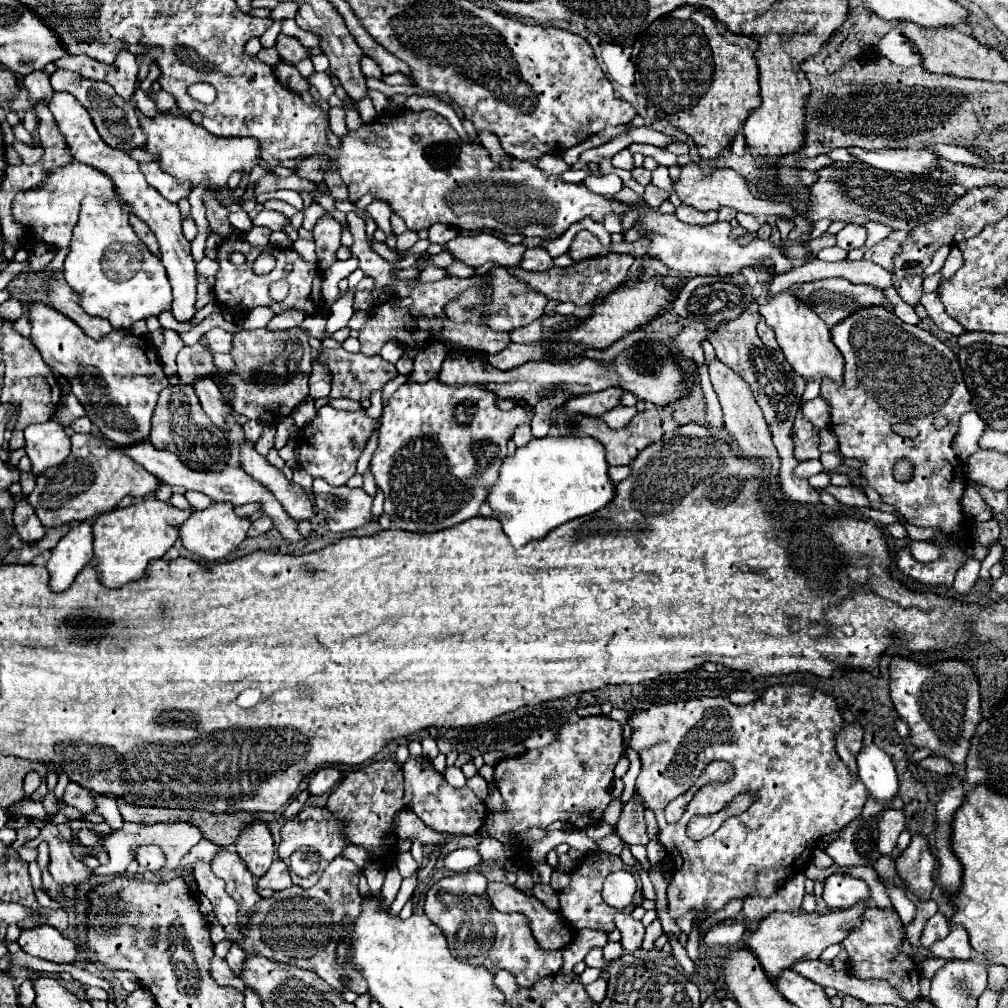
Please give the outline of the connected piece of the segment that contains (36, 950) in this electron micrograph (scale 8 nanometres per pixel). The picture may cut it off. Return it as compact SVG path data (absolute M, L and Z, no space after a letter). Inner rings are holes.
M38 925L34 929L20 929L18 945L22 947L22 951L34 957L54 961L54 963L72 963L76 959L74 941L62 937L60 931L56 931L50 925Z

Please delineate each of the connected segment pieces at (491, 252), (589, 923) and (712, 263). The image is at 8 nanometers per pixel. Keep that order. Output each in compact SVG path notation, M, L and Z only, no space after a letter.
M482 233L476 237L458 235L446 243L448 251L454 253L456 259L470 267L480 267L486 261L494 261L502 267L514 267L524 257L524 245L510 245L508 241L494 237L490 233Z
M606 851L590 853L576 865L568 889L562 889L558 893L560 911L570 927L574 927L574 929L600 929L606 933L614 931L614 907L610 907L602 901L602 883L612 871L618 871L618 869L624 869L622 859L612 855L612 853L606 853Z
M638 205L640 209L640 221L646 225L648 229L648 235L652 235L652 245L648 249L650 255L654 257L660 257L660 261L664 265L668 265L670 269L674 271L680 271L682 275L736 275L736 273L742 273L744 267L752 267L752 269L760 269L764 261L770 261L772 263L772 275L778 275L778 273L788 273L792 271L792 261L772 243L772 241L764 241L764 239L752 239L750 243L742 245L740 243L740 237L730 237L730 231L732 231L732 225L730 223L712 223L712 225L706 225L706 227L696 227L696 225L688 225L684 221L680 221L676 215L660 215L656 209L644 209L642 205Z

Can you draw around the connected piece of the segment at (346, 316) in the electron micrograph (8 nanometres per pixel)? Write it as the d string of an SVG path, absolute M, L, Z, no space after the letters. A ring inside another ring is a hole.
M348 289L344 293L340 293L340 297L334 301L334 305L330 307L330 317L328 317L328 325L326 325L326 333L328 337L346 327L354 309L352 309L352 303L354 303L354 295L356 295L356 289Z

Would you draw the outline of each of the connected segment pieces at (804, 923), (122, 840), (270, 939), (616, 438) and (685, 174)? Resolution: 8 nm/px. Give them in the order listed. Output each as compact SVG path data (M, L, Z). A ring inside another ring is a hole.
M860 901L848 909L832 909L828 913L782 913L772 911L762 919L758 929L746 939L746 947L756 953L770 981L776 981L780 971L792 967L796 959L818 959L822 949L834 943L842 943L852 929L860 927L862 915L868 909L868 901Z
M124 821L122 829L116 829L116 831L108 833L108 835L98 835L98 833L96 833L96 837L98 837L98 843L108 851L108 855L110 855L110 863L104 865L104 867L96 867L96 869L94 869L94 875L92 875L86 882L77 886L81 903L76 906L74 915L77 924L81 924L85 928L88 927L86 917L88 915L89 905L86 899L88 892L98 885L98 877L100 877L100 875L124 873L126 867L136 859L138 849L140 849L140 847L150 847L150 845L158 845L158 847L164 851L166 867L168 867L168 871L174 871L174 869L180 865L182 857L188 855L188 851L190 851L194 845L198 845L198 841L204 839L202 831L200 831L194 823L188 823L188 821L186 821L186 823L184 823L184 821L176 821L176 823L154 823L154 825L146 825L146 823L126 823L126 821Z
M340 857L334 859L326 871L320 875L320 881L310 887L302 889L298 885L292 885L288 889L282 889L274 893L270 899L262 899L256 909L252 919L248 921L246 929L238 929L238 919L236 919L236 901L226 893L224 881L218 879L212 873L210 863L206 861L196 861L194 865L194 877L198 883L198 889L202 895L206 895L214 907L216 919L222 923L222 927L228 933L230 941L240 943L240 947L246 953L260 953L268 959L290 963L300 969L308 969L318 973L330 987L336 991L354 991L362 995L366 991L364 979L360 973L352 971L350 967L340 967L336 965L334 949L340 935L340 921L344 915L356 917L360 913L360 893L358 893L358 873L360 867L356 867L350 859Z
M648 409L644 413L636 413L632 417L632 421L628 423L628 427L620 429L620 431L612 431L602 419L594 419L594 417L572 417L572 421L576 423L576 435L588 435L594 439L600 439L600 443L606 447L606 459L610 465L628 465L632 463L640 451L644 451L648 445L658 443L662 439L662 423L660 423L660 415L656 409Z
M692 161L684 163L680 179L674 183L674 189L684 205L692 205L698 211L718 211L720 207L732 207L742 213L752 213L760 221L764 221L766 217L774 217L774 215L786 215L786 217L800 215L800 211L794 209L794 205L790 201L776 201L776 199L768 199L760 193L752 193L750 183L742 175L738 175L734 169L728 169L728 167L704 169Z

